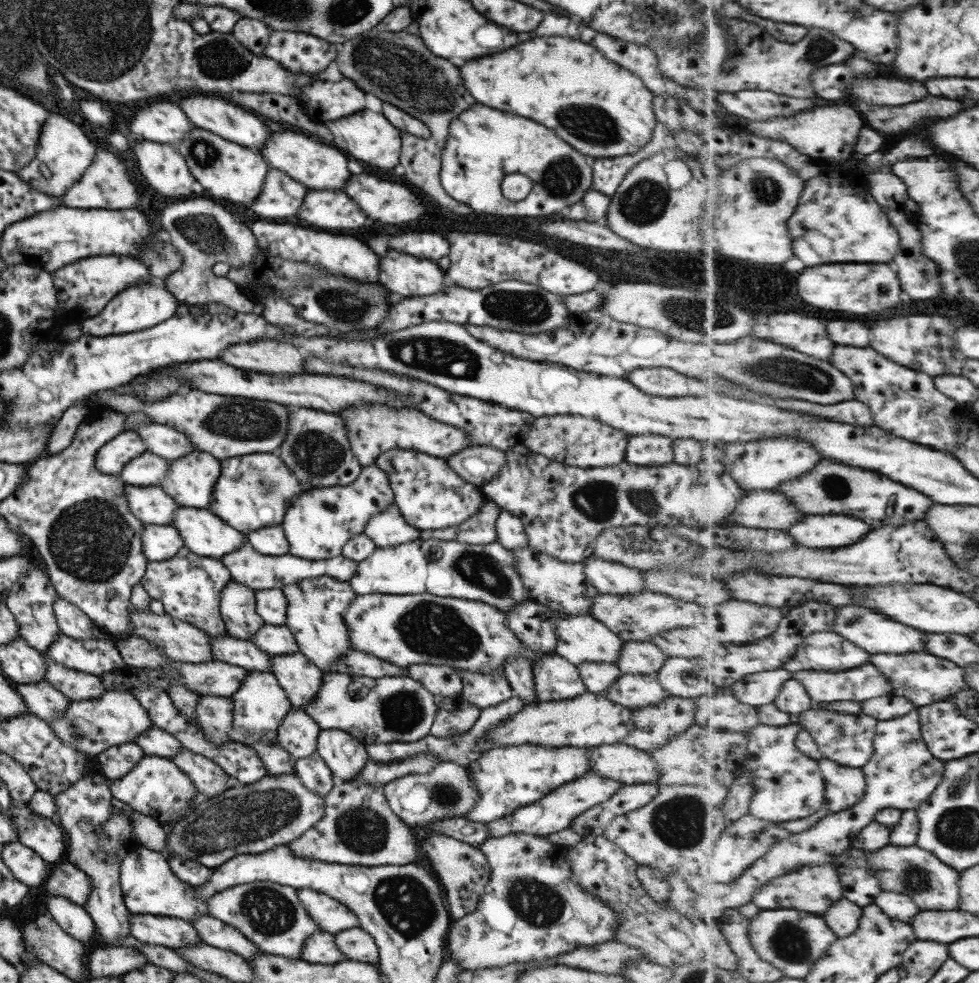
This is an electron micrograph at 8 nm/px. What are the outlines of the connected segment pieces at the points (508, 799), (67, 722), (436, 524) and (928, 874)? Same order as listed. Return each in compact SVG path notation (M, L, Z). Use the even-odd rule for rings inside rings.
M517 744L493 747L481 753L479 760L464 767L478 795L477 804L464 814L465 819L487 824L543 799L561 784L586 774L589 770L588 750L589 747Z
M105 691L97 698L70 701L64 715L49 721L48 725L61 742L74 746L76 751L89 758L95 758L106 748L133 743L152 724L132 692Z
M391 448L377 456L374 465L386 474L394 503L404 521L418 531L457 527L477 512L485 500L479 487L457 476L444 459L422 452Z
M919 844L910 847L888 846L868 854L876 876L880 877L881 888L887 892L904 893L913 898L921 910L957 910L959 908L959 886L961 873L951 868L940 857L921 848Z

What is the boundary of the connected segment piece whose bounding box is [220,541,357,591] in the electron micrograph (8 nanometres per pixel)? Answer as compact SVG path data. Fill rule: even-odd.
M248 541L242 542L241 546L223 556L220 562L229 571L231 580L249 587L252 591L268 588L280 589L301 579L312 579L320 576L348 581L357 568L357 564L353 560L347 560L341 555L327 560L303 560L289 553L281 556L265 556L255 552Z

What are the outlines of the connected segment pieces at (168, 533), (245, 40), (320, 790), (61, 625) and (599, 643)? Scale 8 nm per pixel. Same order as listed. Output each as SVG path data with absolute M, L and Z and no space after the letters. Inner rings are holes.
M144 525L140 530L141 553L147 562L164 562L184 545L177 529L171 525Z
M241 16L231 33L251 54L263 56L270 35L270 29L263 22Z
M312 752L312 755L306 758L293 761L293 764L294 775L305 790L324 798L335 785L329 768L326 768L316 752Z
M55 597L52 604L53 616L61 634L74 639L93 639L92 622L74 604Z
M587 613L576 615L561 614L557 618L557 622L553 623L553 634L557 642L554 649L551 651L561 658L568 660L573 665L588 662L616 662L620 648L622 647L622 640L613 634L602 622L595 620Z

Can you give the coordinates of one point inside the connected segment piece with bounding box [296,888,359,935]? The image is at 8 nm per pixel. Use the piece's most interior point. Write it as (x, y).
(330, 916)

